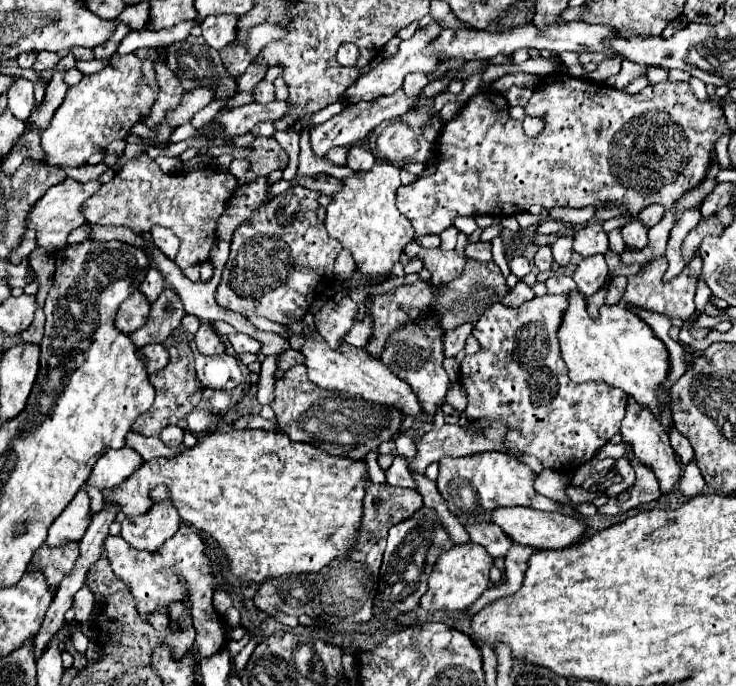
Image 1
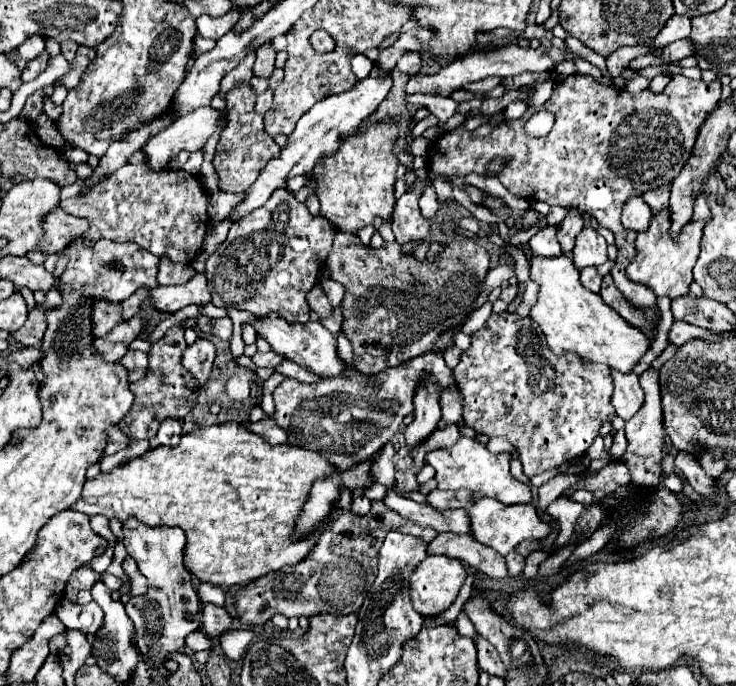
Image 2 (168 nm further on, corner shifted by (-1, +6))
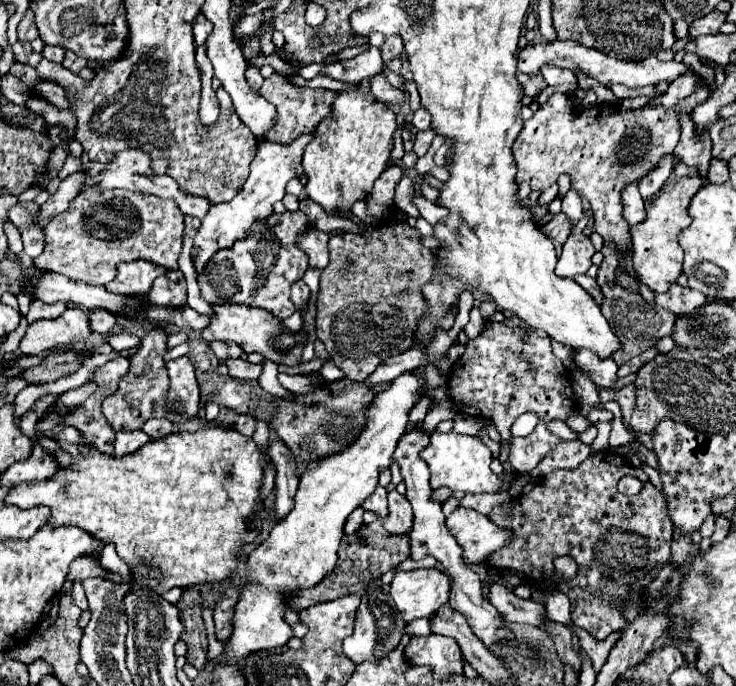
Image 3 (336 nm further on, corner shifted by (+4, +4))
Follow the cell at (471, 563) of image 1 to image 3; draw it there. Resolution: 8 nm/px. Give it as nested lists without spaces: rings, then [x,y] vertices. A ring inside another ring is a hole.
[[[439,569],[397,573],[391,581],[391,597],[405,621],[433,617],[449,601],[449,589],[449,575]]]

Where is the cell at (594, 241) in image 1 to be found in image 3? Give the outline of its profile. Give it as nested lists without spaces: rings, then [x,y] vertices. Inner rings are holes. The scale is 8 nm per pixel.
[[[585,213],[582,219],[573,227],[573,235],[563,245],[563,251],[559,255],[559,263],[555,267],[555,273],[559,277],[569,277],[573,279],[575,275],[585,273],[591,267],[591,257],[595,253],[595,247],[591,239],[583,233],[587,223],[585,223]]]

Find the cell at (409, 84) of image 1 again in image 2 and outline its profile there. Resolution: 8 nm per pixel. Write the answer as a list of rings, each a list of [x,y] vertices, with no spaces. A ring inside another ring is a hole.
[[[406,51],[398,63],[396,63],[396,69],[400,69],[402,73],[408,73],[408,75],[416,75],[418,69],[420,69],[420,55],[416,51]]]

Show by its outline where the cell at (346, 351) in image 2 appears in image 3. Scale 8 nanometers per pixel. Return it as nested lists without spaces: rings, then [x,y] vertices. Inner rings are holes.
[[[329,357],[329,359],[325,361],[323,369],[321,369],[321,377],[323,377],[325,381],[335,381],[335,379],[341,379],[343,373],[341,373],[341,369],[337,369],[337,367],[333,365],[333,361],[331,361],[331,357]]]

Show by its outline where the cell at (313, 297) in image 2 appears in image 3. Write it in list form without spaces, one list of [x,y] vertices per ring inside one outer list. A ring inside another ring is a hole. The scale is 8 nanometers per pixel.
[[[305,281],[293,283],[293,287],[291,287],[291,301],[295,303],[295,307],[297,307],[299,311],[305,311],[305,309],[307,309],[309,295],[311,295],[311,291],[309,291],[309,287],[305,285]]]

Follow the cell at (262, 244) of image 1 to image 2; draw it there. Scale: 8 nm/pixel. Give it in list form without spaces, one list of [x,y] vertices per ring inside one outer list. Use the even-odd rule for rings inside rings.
[[[278,189],[266,205],[234,223],[228,239],[208,257],[206,281],[212,303],[224,309],[244,309],[256,317],[276,311],[286,321],[306,323],[310,315],[306,293],[318,283],[318,271],[330,253],[334,235],[330,221],[312,217],[290,191]]]

